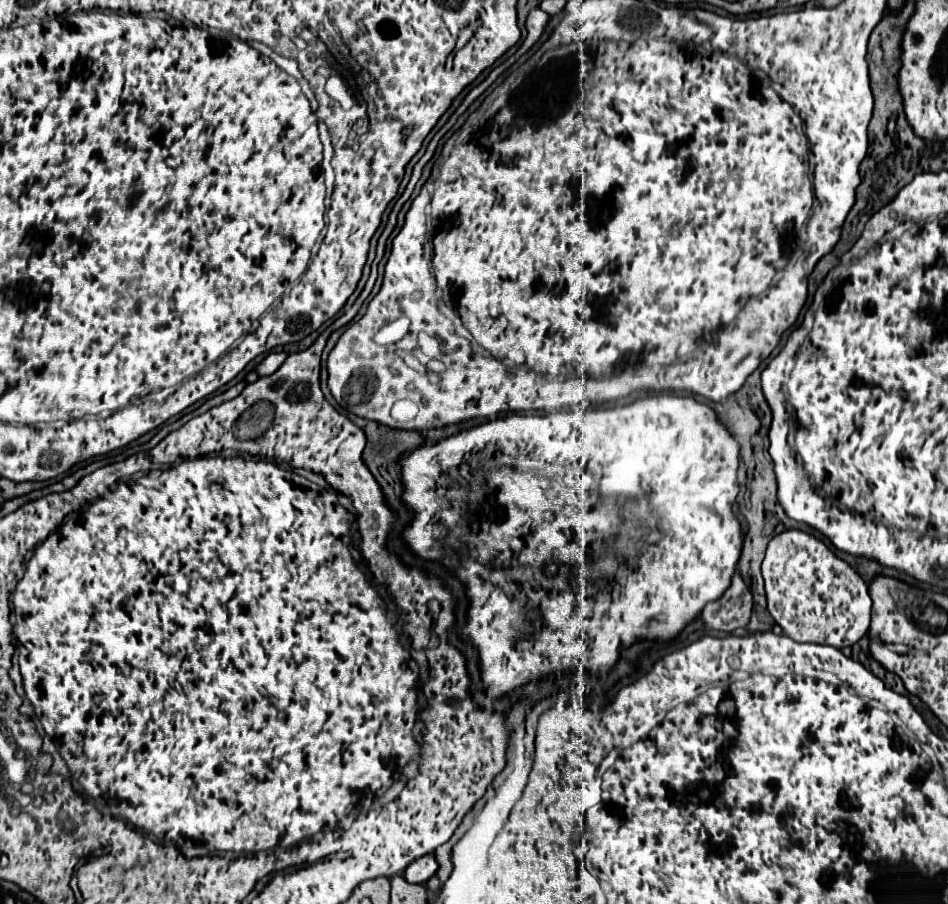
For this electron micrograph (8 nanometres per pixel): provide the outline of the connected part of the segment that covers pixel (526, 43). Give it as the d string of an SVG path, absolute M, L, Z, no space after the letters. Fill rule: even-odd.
M533 8L529 14L527 14L527 22L525 22L525 28L527 28L527 38L523 40L523 44L519 46L519 54L527 52L541 36L545 24L547 24L549 16L541 10L541 8Z

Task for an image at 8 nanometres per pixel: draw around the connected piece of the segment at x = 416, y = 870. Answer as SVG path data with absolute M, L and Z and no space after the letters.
M427 854L427 856L417 858L413 864L409 864L403 876L413 884L425 884L431 876L435 876L437 870L439 870L439 862L435 854Z

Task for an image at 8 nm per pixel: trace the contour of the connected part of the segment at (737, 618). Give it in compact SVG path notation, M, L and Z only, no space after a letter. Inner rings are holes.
M739 570L733 574L731 586L725 590L725 594L713 602L709 602L701 618L709 628L723 630L723 632L733 632L735 628L741 628L749 622L753 608L753 598L749 588L745 586Z

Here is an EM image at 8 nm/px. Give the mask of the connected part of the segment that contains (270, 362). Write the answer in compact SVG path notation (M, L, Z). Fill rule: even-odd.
M271 352L271 354L267 354L267 356L263 358L261 364L255 366L255 372L257 372L259 376L269 376L269 374L273 374L273 372L283 364L285 358L287 358L285 352Z

